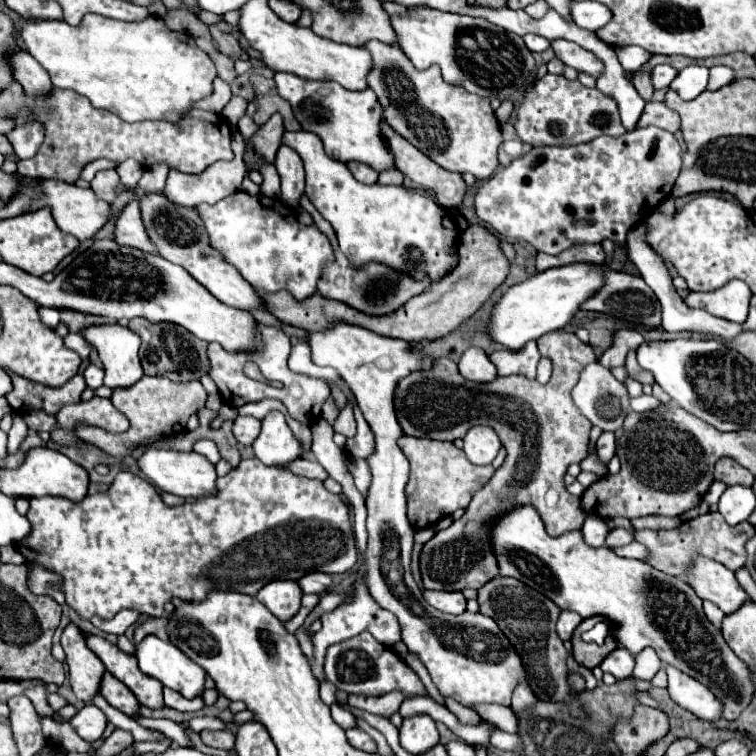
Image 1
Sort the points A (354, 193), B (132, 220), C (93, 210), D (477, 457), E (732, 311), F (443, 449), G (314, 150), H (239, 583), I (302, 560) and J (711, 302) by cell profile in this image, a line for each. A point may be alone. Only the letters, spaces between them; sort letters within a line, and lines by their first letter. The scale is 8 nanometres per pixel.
A G
B
C
D
E J
F
H I

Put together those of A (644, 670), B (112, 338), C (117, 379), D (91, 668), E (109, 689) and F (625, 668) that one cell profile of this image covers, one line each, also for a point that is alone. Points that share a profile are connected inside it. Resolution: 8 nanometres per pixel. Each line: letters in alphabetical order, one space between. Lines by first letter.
A
B C
D
E
F

